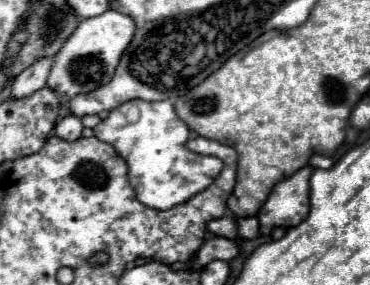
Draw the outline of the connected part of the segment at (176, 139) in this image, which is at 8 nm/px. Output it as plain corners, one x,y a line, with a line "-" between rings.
129,99
111,109
109,117
93,127
93,133
115,147
129,167
127,177
137,199
151,209
167,211
185,203
199,191
207,189
223,169
221,159
205,157
187,149
189,127
177,117
171,101
149,103
143,99

